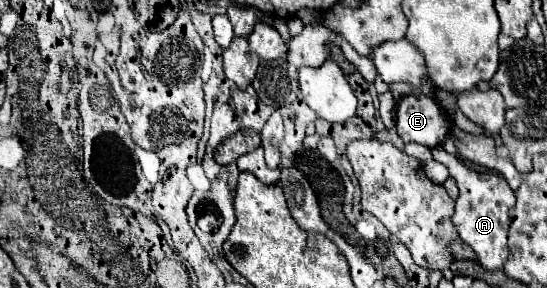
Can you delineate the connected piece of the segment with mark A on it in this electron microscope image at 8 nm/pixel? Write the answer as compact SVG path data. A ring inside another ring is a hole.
M436 146L432 150L432 158L436 162L442 162L458 184L460 196L456 200L456 214L454 214L452 222L454 222L460 238L466 244L470 244L472 250L478 254L478 262L482 264L482 268L486 268L486 270L502 268L504 262L508 260L506 236L508 236L508 226L510 226L510 208L516 202L512 188L498 174L490 174L490 172L480 174L480 172L470 170L456 156L448 154L442 146Z

